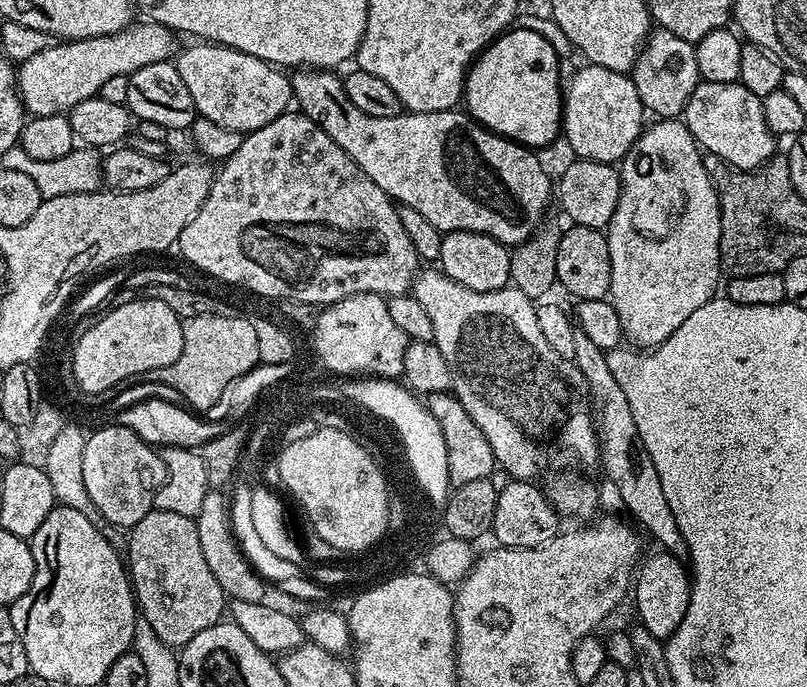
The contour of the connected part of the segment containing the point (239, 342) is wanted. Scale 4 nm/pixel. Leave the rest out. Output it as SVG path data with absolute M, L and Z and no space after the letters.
M206 314L198 318L186 318L184 325L184 345L178 362L150 370L144 377L147 380L160 380L171 389L178 390L186 402L200 404L200 408L225 399L226 393L236 380L246 375L260 364L258 354L258 334L256 325L244 316L215 316Z

